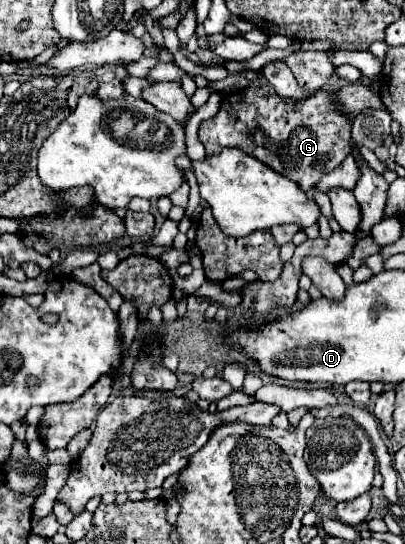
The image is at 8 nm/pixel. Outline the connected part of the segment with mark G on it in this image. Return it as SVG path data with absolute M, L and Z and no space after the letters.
M353 83L341 87L339 93L345 109L349 109L349 119L333 109L333 97L329 97L329 91L325 89L317 91L313 97L305 97L305 101L285 101L283 97L277 97L271 85L237 89L223 97L221 109L213 119L199 125L199 139L209 157L223 147L237 147L259 157L277 173L297 181L303 191L309 191L351 153L353 117L357 117L361 109L385 109L379 93L371 87Z

